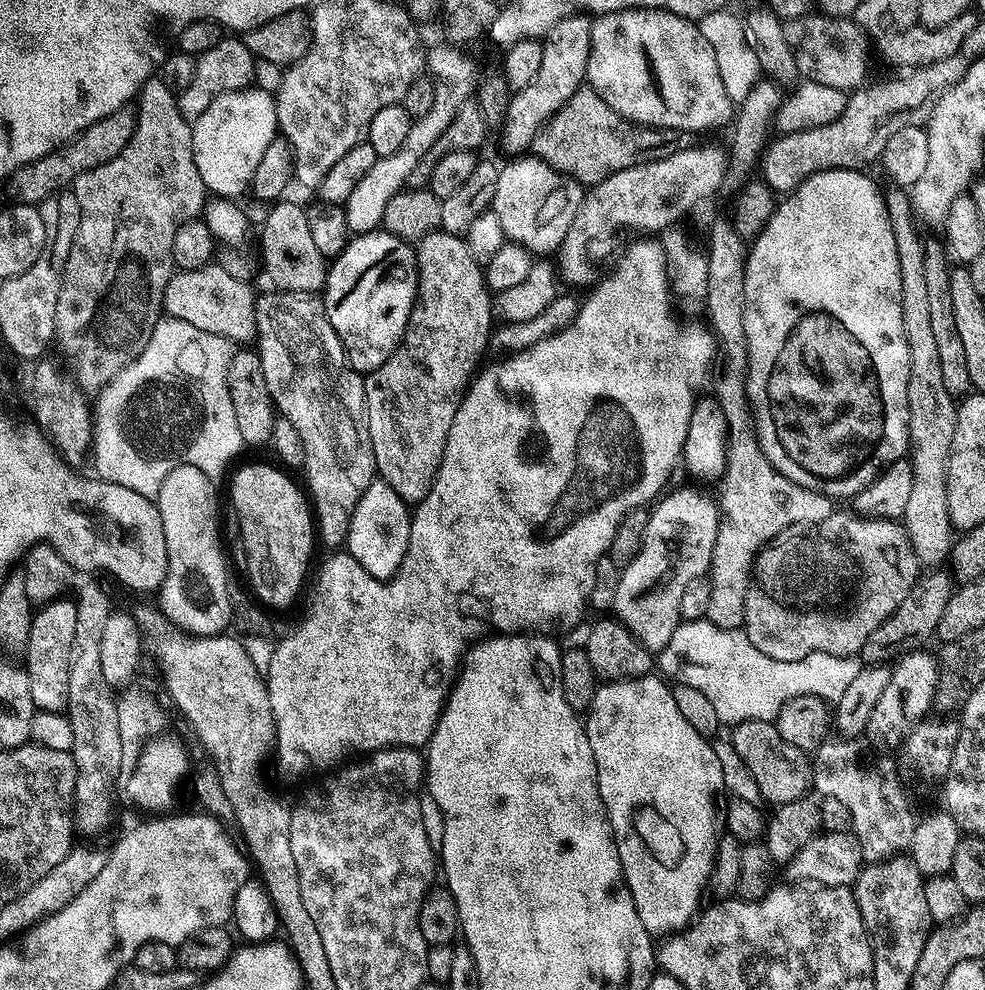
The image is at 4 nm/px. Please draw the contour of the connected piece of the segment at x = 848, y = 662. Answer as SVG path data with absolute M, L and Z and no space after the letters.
M706 618L681 622L674 630L674 638L670 638L658 654L659 671L669 681L694 686L694 690L706 694L724 726L747 720L775 721L784 703L799 696L817 696L825 702L837 702L846 694L850 682L858 678L861 667L856 656L821 652L794 662L775 660L762 654L742 630L722 630Z

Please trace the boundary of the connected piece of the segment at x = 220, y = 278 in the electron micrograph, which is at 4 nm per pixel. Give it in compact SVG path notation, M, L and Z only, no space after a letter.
M213 262L198 270L173 271L164 291L163 311L171 319L190 322L206 334L218 334L233 342L248 342L256 334L256 296L245 281L232 277L224 266Z

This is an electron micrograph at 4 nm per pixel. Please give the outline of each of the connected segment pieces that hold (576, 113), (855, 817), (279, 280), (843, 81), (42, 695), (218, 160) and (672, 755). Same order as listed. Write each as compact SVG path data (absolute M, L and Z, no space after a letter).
M582 86L536 131L530 152L563 176L577 180L581 186L591 186L601 184L615 172L670 158L670 154L689 147L693 140L690 132L634 124L606 106L604 99L592 88Z
M856 738L825 740L810 760L811 787L817 788L823 799L838 798L838 802L850 810L850 831L860 844L860 853L865 862L889 860L891 856L910 848L918 816L912 813L908 805L905 785L897 771L897 761L893 757L891 760L888 756L875 756L867 743L860 743L864 742Z
M289 198L273 203L264 220L264 229L260 232L260 256L264 259L264 272L272 279L271 287L282 292L315 292L319 293L328 280L329 261L320 253L310 235L310 225L306 223L306 211L299 208Z
M816 15L807 17L808 33L794 44L799 75L805 81L836 87L847 94L863 89L866 84L864 79L868 76L869 37L857 26L855 19Z
M68 598L51 600L35 609L26 645L26 667L30 678L30 694L34 697L34 706L41 712L64 712L67 709L77 617L75 603L71 599L68 601Z
M249 86L214 98L214 102L210 102L210 106L206 106L206 110L202 110L200 117L192 124L194 162L198 166L198 174L202 174L205 189L216 198L239 198L243 192L247 193L254 170L258 170L258 162L262 159L262 154L266 154L266 146L270 146L270 142L277 139L277 136L276 101L273 93Z
M656 674L640 676L636 680L614 680L601 683L586 710L583 721L586 738L590 738L590 750L594 750L598 790L616 839L618 858L622 862L622 870L624 871L624 881L634 898L634 910L638 910L638 918L642 918L642 926L646 926L649 936L664 938L669 934L675 934L692 923L701 907L700 899L703 898L704 892L706 896L708 880L712 876L712 863L716 857L716 841L718 839L718 831L716 832L718 808L716 812L716 800L712 796L721 795L724 792L722 766L718 766L718 754L714 754L709 737L698 734L698 730L694 730L694 726L690 726L690 722L686 722L685 716L678 710L678 702L674 702L672 688Z

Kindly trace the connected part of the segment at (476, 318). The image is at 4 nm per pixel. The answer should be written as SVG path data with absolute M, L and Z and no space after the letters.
M437 230L426 234L415 249L418 291L404 339L389 360L364 376L364 409L368 412L370 442L374 446L379 479L388 483L396 498L412 506L426 498L438 474L450 438L450 426L454 426L454 414L458 414L464 393L481 367L480 355L489 351L494 327L494 296L484 281L483 267L470 254L464 236Z

